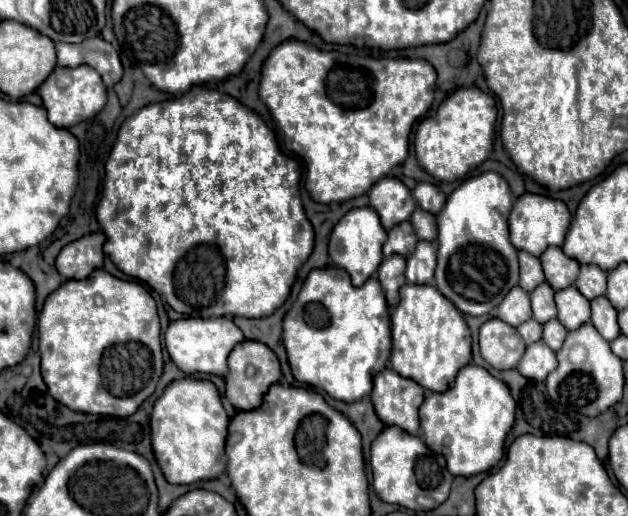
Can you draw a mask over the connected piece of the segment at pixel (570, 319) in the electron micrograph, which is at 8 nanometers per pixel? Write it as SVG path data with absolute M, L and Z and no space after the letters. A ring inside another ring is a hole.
M566 287L556 291L556 307L558 307L558 321L568 331L578 329L582 323L590 321L590 301L578 293L576 287Z

